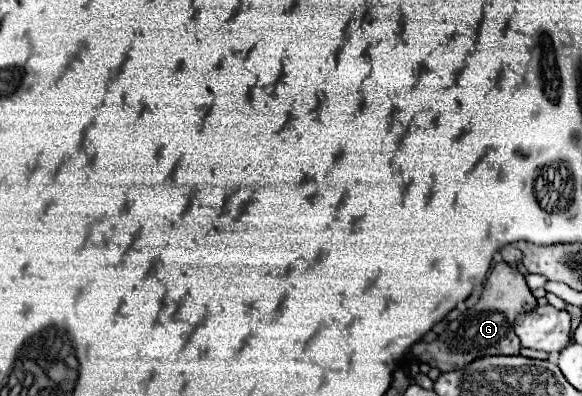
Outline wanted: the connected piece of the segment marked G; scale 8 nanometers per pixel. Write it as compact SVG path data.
M499 262L493 266L491 274L487 276L485 290L483 290L479 302L473 308L465 310L463 314L447 316L447 320L449 320L447 328L429 344L417 342L411 348L411 356L441 372L461 370L481 356L499 356L499 354L515 356L515 354L519 354L521 346L519 346L517 334L511 328L513 320L517 314L529 312L535 306L537 306L537 300L533 298L529 286L525 282L525 276L517 268L513 268L505 262Z

